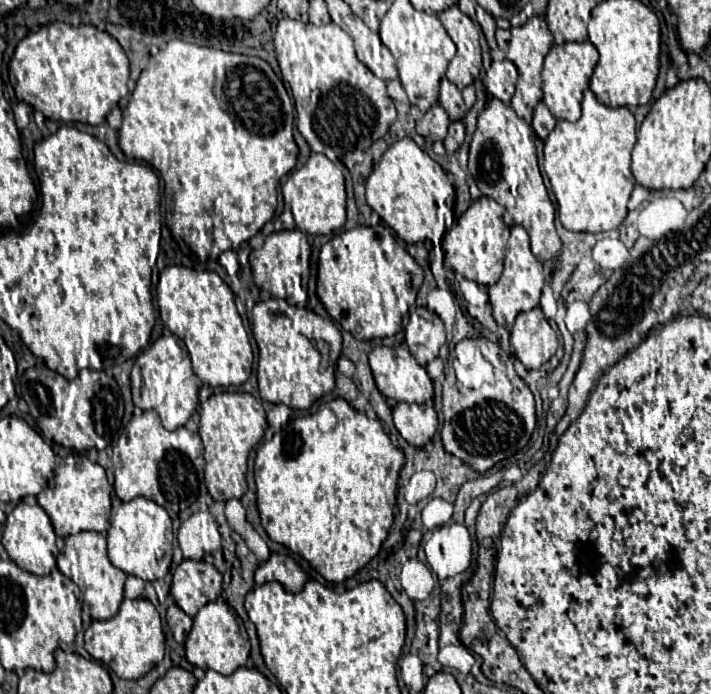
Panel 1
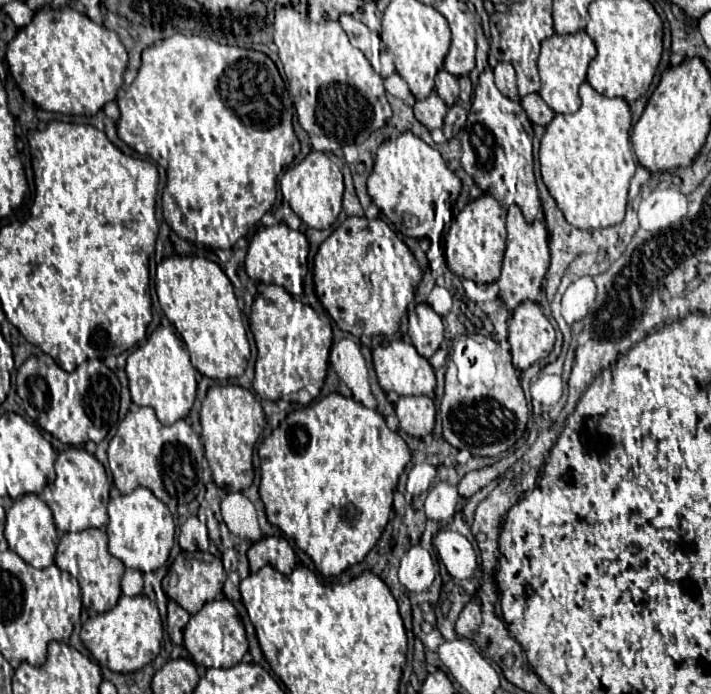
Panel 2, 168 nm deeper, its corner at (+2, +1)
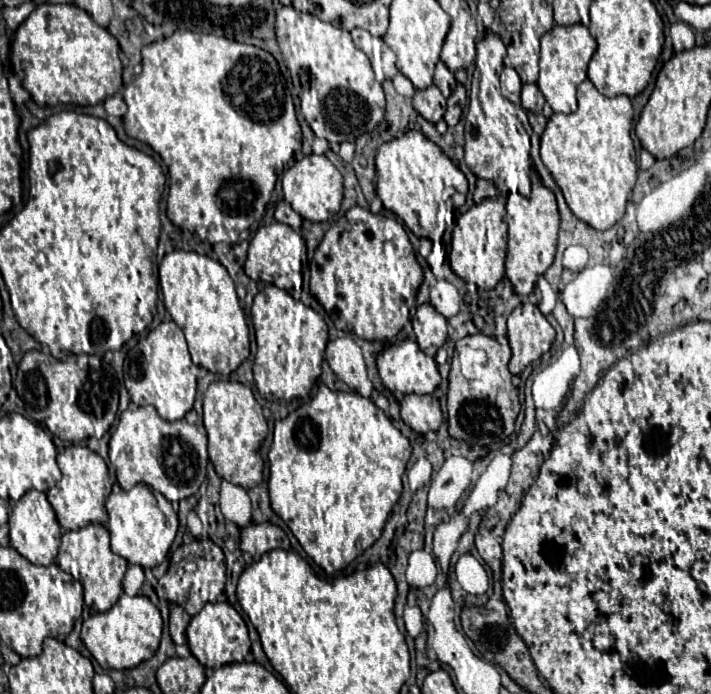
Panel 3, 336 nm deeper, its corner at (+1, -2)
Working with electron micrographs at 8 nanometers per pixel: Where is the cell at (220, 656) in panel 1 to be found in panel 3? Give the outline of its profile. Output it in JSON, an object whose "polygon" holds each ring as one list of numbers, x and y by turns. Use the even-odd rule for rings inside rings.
{"polygon":[[216,602,216,604,206,604,188,624,186,630,188,646,192,656,204,666,204,668,220,668,226,664,242,662,246,654,250,652,250,638,248,638,248,628,242,616,228,604,228,602]]}

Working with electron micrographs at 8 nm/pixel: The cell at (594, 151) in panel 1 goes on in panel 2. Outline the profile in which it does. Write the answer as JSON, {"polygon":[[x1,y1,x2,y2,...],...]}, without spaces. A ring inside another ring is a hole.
{"polygon":[[589,83,579,89,581,107,571,115,555,115,540,141,540,172,565,219,579,229,619,225,625,217,629,181,637,169,631,153,632,114,625,99,599,95]]}

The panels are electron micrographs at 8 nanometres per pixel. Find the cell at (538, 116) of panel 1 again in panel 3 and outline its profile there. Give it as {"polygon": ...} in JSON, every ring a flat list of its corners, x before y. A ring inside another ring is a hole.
{"polygon":[[524,84,522,86,522,108,526,112,532,112,532,114,542,114,542,108,544,108,546,100,542,96,542,92,538,90,536,84]]}

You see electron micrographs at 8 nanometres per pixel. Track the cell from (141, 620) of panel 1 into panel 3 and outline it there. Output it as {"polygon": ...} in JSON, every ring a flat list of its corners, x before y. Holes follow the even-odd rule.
{"polygon":[[122,594,120,600,108,612,92,614,82,624,82,642,104,670,106,666,114,670,126,670,138,666,144,660,150,660,160,646,160,636,162,636,160,610,142,594,138,596]]}

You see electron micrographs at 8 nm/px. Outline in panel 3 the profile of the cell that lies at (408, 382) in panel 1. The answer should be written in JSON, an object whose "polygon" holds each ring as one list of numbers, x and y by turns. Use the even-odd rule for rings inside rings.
{"polygon":[[412,340,388,346,378,354,376,362,382,384,390,392,432,394,442,380,434,358,426,356]]}

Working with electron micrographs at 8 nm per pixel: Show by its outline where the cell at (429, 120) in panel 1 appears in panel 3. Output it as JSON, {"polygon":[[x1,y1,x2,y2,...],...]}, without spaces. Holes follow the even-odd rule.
{"polygon":[[430,86,426,90,416,90,414,110,428,122,436,124,438,120,442,120,444,112,446,112,446,98,442,96,442,92,436,86]]}

